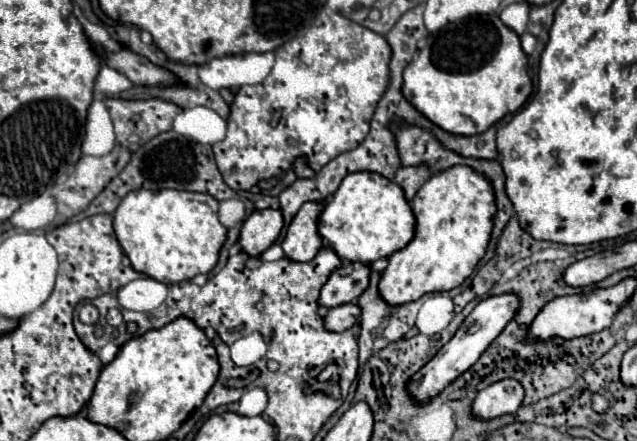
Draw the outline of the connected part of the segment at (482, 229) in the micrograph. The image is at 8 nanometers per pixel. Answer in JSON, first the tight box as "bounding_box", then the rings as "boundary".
{"bounding_box":[380,165,496,305],"boundary":[[[452,165],[444,171],[434,173],[414,195],[412,199],[412,211],[416,215],[416,235],[414,239],[400,251],[396,251],[388,261],[386,271],[380,279],[380,295],[390,305],[402,305],[408,301],[420,299],[424,293],[434,291],[450,291],[454,287],[460,287],[464,279],[468,279],[478,265],[478,261],[484,257],[490,235],[492,235],[492,219],[496,215],[496,199],[492,195],[492,183],[478,171],[466,165]]]}

